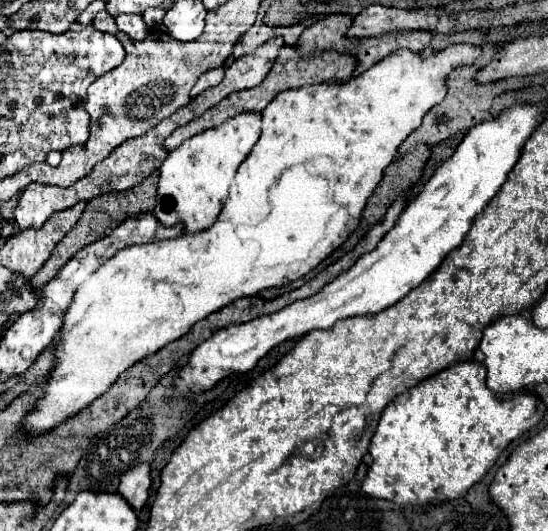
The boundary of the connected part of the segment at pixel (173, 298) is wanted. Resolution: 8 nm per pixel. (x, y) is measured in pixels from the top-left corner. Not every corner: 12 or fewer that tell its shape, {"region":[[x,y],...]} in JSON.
{"region":[[393,52],[267,104],[215,224],[75,292],[25,430],[311,272],[483,54]]}

